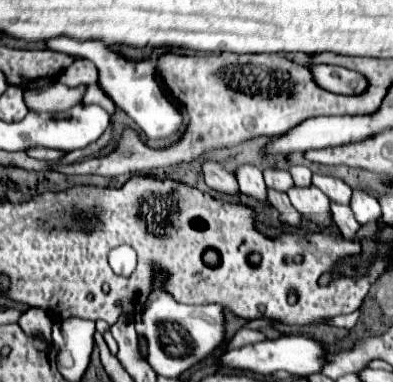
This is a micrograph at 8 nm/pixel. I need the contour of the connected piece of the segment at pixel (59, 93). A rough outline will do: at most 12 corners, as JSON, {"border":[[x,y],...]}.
{"border":[[54,83],[36,95],[26,91],[28,109],[66,111],[82,101],[84,85]]}

